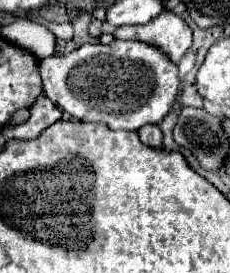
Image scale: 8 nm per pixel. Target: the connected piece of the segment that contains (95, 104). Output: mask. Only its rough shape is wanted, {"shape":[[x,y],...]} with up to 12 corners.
{"shape":[[140,41],[40,59],[44,93],[74,119],[138,131],[180,91]]}

